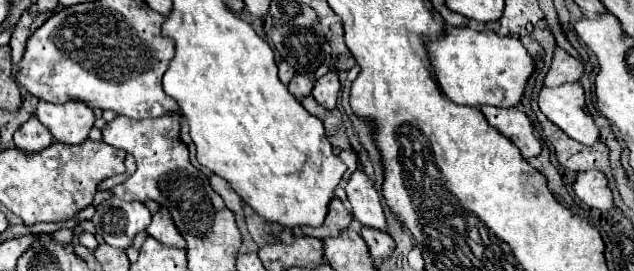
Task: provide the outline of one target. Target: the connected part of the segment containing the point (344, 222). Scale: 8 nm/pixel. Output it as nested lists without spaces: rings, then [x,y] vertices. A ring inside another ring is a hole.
[[[332,198],[330,206],[328,206],[328,216],[324,220],[322,226],[302,226],[302,234],[306,236],[312,236],[312,238],[318,238],[318,240],[326,240],[330,236],[336,236],[342,228],[348,228],[352,222],[352,216],[348,214],[348,210],[344,208],[344,204],[338,200],[338,198]]]

